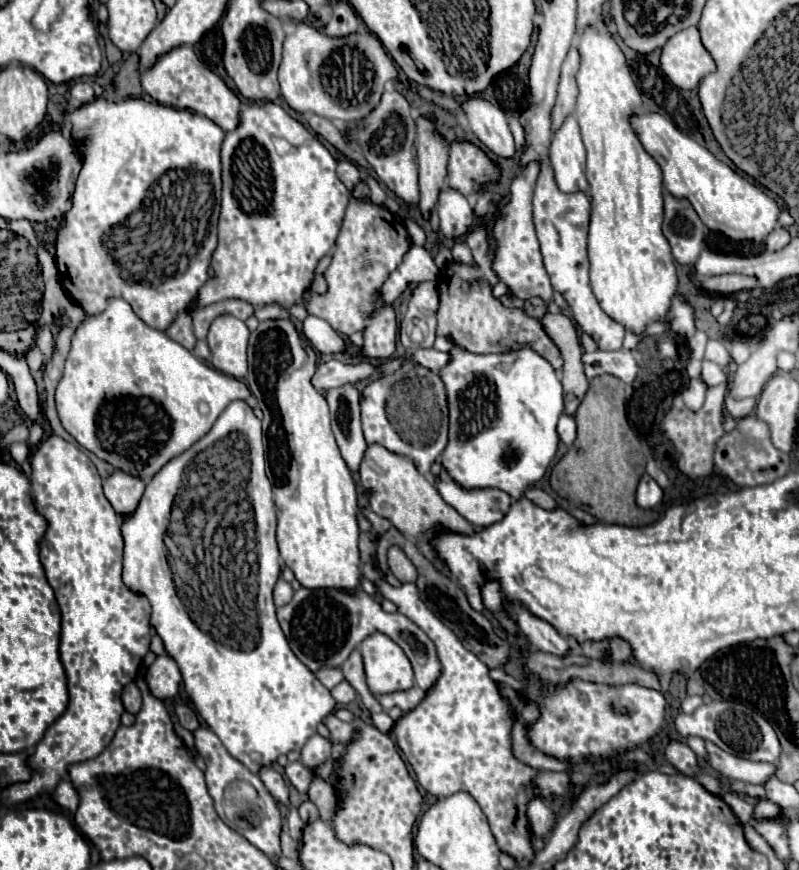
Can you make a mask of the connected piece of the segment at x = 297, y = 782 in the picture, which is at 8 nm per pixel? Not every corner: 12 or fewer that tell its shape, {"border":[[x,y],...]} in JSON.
{"border":[[302,762],[286,764],[286,778],[298,792],[306,792],[312,772]]}

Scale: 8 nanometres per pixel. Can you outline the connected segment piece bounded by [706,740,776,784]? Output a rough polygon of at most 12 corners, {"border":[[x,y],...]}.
{"border":[[706,740],[710,766],[730,780],[764,784],[776,764],[732,756]]}

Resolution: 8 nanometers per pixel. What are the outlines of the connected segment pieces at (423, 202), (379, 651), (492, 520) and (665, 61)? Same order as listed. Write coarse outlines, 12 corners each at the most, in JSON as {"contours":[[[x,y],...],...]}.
{"contours":[[[418,118],[420,210],[424,220],[446,180],[448,142]],[[376,632],[362,646],[374,696],[408,690],[414,672],[402,648]],[[436,480],[440,496],[476,528],[496,524],[512,498]],[[698,28],[670,36],[660,68],[680,90],[716,70]]]}

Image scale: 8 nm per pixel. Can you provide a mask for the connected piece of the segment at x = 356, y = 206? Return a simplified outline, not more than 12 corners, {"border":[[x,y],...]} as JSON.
{"border":[[350,198],[328,292],[310,314],[340,334],[364,330],[360,354],[396,350],[394,308],[376,294],[410,248],[380,218]]}

